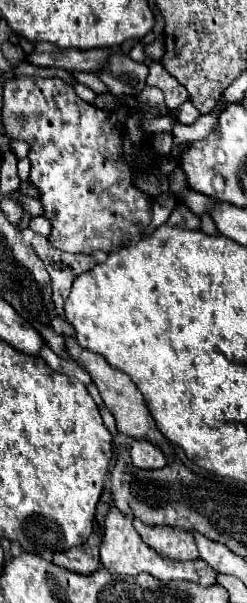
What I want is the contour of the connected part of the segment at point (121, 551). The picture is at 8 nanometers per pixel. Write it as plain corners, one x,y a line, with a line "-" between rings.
111,506
107,520
105,520
105,536
103,536
103,546
101,546
101,566
111,570
113,574
121,574
121,576
137,576
141,572
145,574
153,574
155,578
169,582
169,580
189,580
201,586
211,586
215,584
215,570
211,570
211,566
207,566
203,560
195,560
195,562
175,562
169,558
159,556
155,550
151,550
137,534
137,530
133,528
131,520
125,518
119,510
115,510

